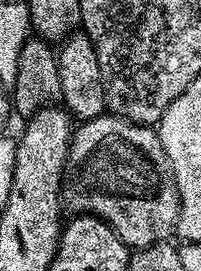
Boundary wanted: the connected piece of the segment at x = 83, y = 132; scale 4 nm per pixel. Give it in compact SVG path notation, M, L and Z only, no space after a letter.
M111 114L85 120L73 131L60 199L67 211L69 208L69 213L96 216L99 220L105 220L116 231L118 238L122 238L122 242L132 250L149 248L152 244L167 241L176 231L180 213L178 186L174 182L166 150L162 150L159 131L155 127L132 124Z

